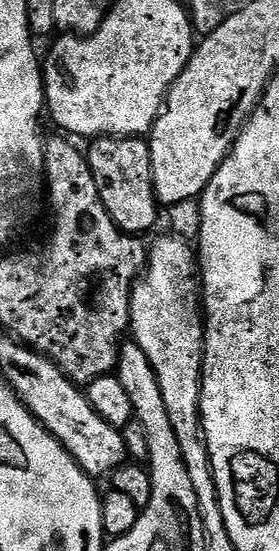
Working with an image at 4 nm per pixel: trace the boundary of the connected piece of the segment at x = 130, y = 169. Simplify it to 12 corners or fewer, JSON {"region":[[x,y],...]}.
{"region":[[98,137],[87,158],[115,225],[157,223],[151,153],[141,137]]}

